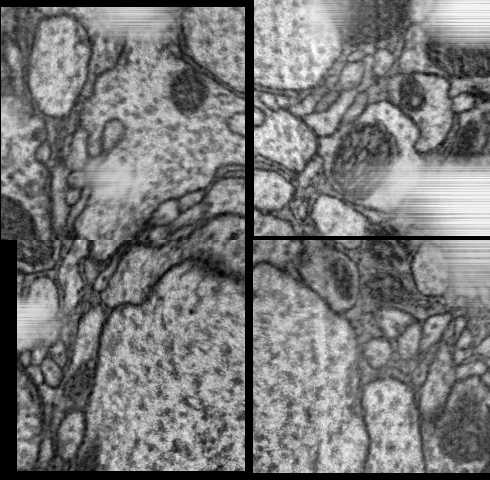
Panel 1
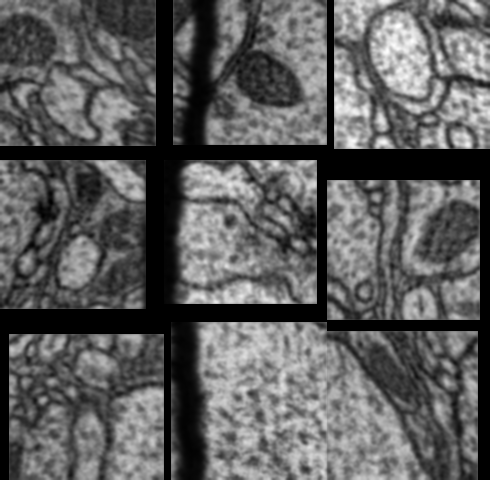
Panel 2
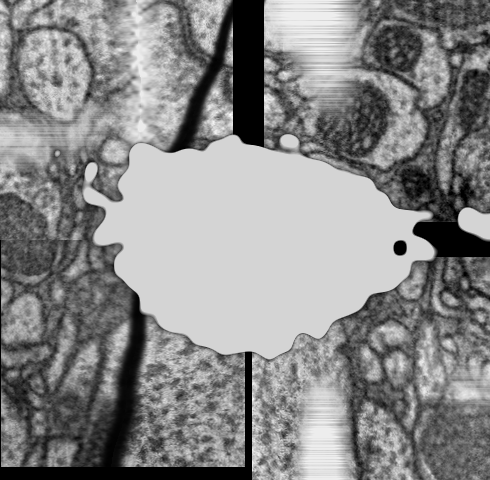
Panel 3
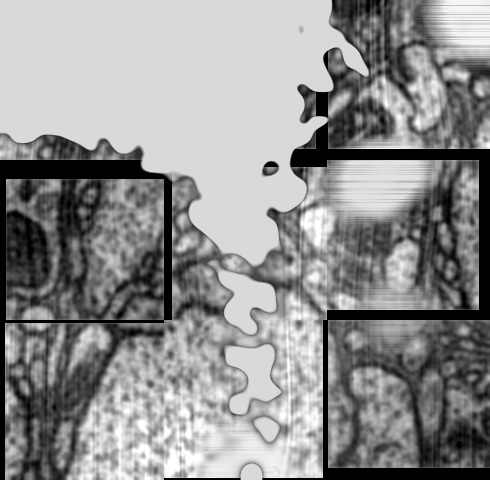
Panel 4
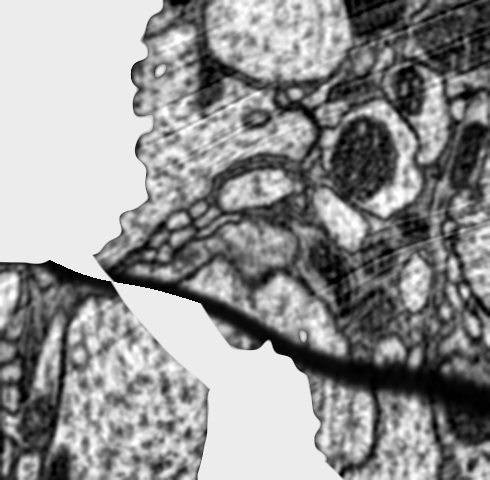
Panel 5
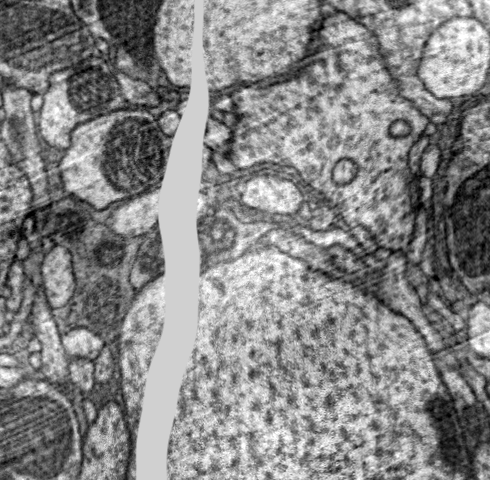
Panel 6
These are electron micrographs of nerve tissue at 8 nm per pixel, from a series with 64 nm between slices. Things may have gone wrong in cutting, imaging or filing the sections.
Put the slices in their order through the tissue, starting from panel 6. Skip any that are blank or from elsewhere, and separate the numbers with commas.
6, 3, 5, 1, 4, 2

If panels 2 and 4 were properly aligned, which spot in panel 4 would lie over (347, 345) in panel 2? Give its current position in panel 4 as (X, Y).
(120, 347)

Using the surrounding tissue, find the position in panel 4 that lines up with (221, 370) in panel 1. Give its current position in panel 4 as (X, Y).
(216, 397)

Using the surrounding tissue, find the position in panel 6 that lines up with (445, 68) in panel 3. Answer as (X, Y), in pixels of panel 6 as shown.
(45, 112)

